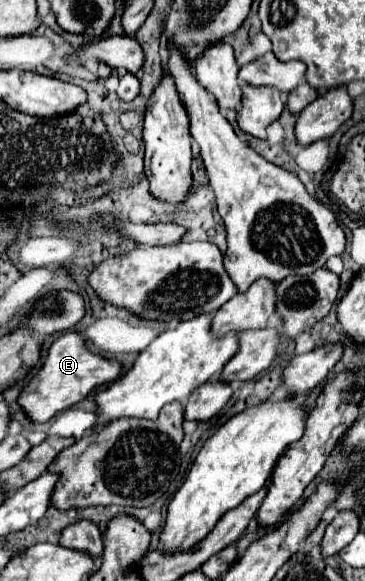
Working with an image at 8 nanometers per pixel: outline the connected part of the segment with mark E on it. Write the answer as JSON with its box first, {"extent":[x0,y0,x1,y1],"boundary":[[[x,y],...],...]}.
{"extent":[18,332,122,422],"boundary":[[[66,332],[52,342],[48,356],[42,362],[42,368],[22,388],[18,404],[32,422],[48,422],[52,416],[78,404],[98,386],[114,382],[120,376],[120,370],[122,370],[120,362],[92,354],[86,342],[78,338],[78,332]]]}

